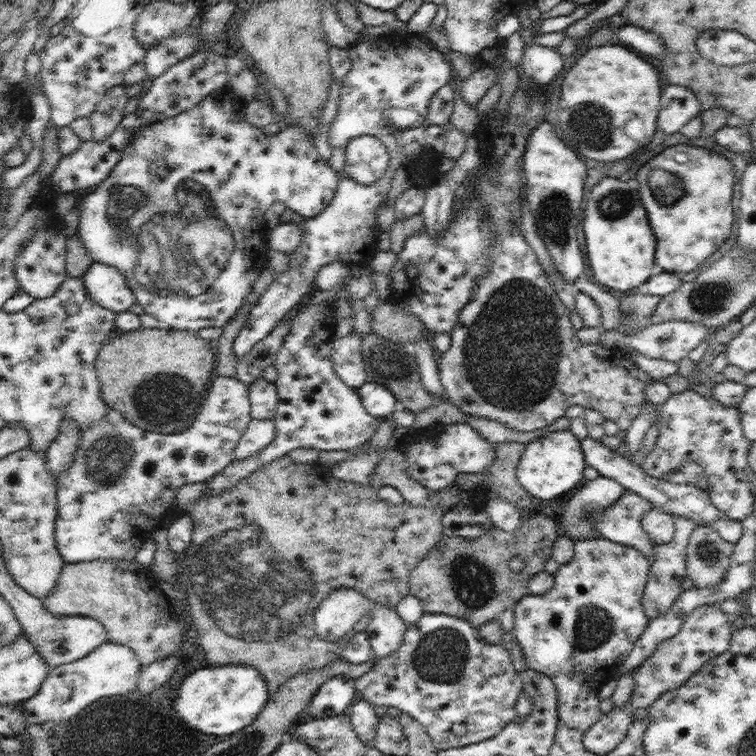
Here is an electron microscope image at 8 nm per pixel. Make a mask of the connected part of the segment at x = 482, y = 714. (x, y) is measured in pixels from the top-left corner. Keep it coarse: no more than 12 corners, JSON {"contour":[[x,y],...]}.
{"contour":[[426,612],[355,679],[438,751],[518,719],[504,642]]}

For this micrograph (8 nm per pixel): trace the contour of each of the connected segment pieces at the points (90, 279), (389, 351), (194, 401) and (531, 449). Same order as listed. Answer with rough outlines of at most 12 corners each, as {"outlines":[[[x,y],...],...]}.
{"outlines":[[[94,261],[82,280],[90,299],[115,313],[136,303],[126,277]],[[370,332],[362,342],[368,381],[389,388],[399,408],[429,410],[409,348]],[[158,328],[109,337],[102,401],[143,430],[184,432],[214,343]],[[571,430],[522,452],[517,480],[552,500],[580,486],[586,466]]]}

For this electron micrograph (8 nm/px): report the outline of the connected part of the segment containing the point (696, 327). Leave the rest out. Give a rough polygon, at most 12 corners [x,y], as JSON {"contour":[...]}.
{"contour":[[696,321],[651,324],[633,335],[600,331],[608,348],[678,364],[707,330]]}

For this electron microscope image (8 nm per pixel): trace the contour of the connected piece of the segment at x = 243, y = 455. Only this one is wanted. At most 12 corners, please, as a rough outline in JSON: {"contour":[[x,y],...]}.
{"contour":[[252,419],[234,448],[246,461],[276,437],[272,419]]}

